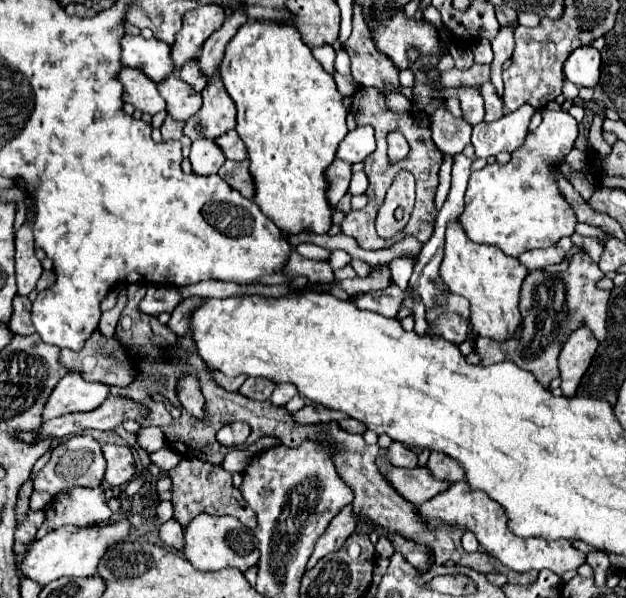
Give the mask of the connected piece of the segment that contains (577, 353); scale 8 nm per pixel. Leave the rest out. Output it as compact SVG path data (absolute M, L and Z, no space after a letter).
M578 328L566 342L564 348L560 352L560 378L562 378L562 392L564 396L574 396L584 372L588 370L592 356L598 348L598 340L592 336L592 332L588 328Z

